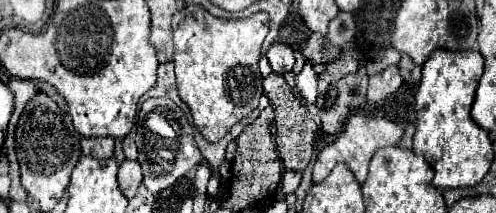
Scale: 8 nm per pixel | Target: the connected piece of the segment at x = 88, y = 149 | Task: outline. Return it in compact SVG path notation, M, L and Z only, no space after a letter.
M84 137L80 141L82 153L92 155L96 159L108 159L114 155L114 139L112 137Z

